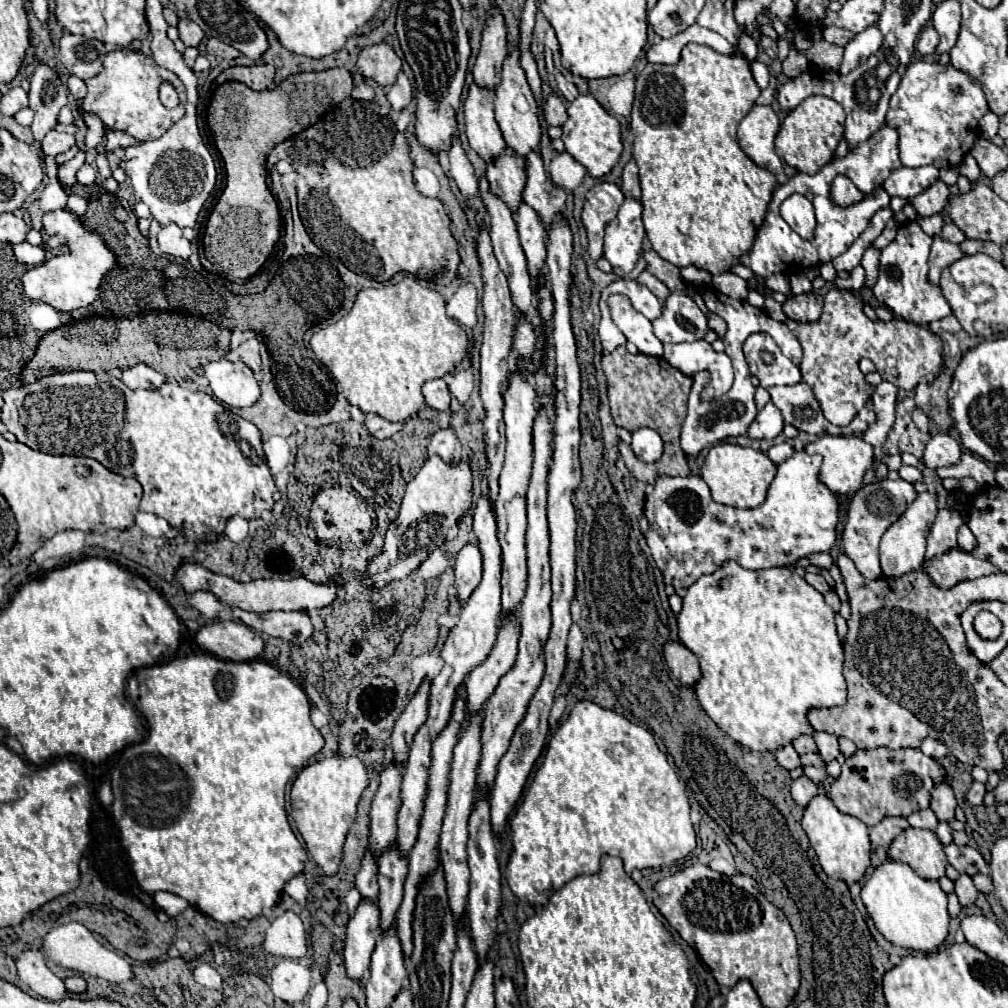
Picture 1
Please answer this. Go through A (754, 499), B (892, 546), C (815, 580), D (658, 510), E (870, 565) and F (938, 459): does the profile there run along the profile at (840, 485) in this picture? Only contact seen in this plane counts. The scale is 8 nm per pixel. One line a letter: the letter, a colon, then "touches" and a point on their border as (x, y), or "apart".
A: apart
B: apart
C: apart
D: touches (819, 470)
E: touches (857, 491)
F: apart

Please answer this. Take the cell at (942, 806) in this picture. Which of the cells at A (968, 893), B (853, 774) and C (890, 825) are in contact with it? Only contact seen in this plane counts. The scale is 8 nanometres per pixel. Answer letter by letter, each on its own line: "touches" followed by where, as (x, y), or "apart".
A: apart
B: touches (932, 788)
C: apart

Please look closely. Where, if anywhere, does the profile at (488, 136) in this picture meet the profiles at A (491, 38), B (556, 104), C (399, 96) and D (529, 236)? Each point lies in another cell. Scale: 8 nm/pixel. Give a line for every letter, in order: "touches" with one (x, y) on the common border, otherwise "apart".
A: touches (484, 86)
B: apart
C: apart
D: apart

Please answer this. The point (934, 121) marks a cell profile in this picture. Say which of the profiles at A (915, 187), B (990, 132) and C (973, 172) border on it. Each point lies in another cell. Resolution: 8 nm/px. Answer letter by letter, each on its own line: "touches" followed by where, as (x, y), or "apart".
A: touches (921, 165)
B: touches (979, 121)
C: touches (962, 159)

